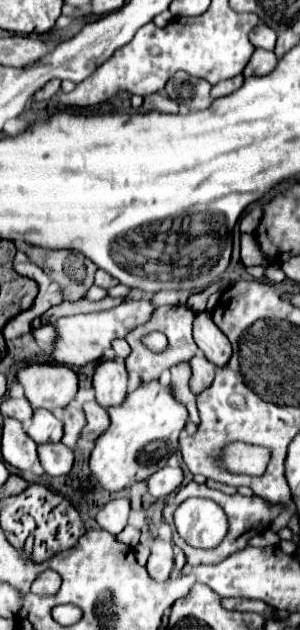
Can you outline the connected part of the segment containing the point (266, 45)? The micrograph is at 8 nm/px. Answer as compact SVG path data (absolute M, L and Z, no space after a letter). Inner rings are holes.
M261 23L261 25L257 25L257 29L251 31L249 39L251 39L251 43L253 43L255 47L259 47L259 49L267 49L267 51L273 51L275 41L277 41L277 35L275 35L275 31L273 31L271 27L267 27L267 25Z

